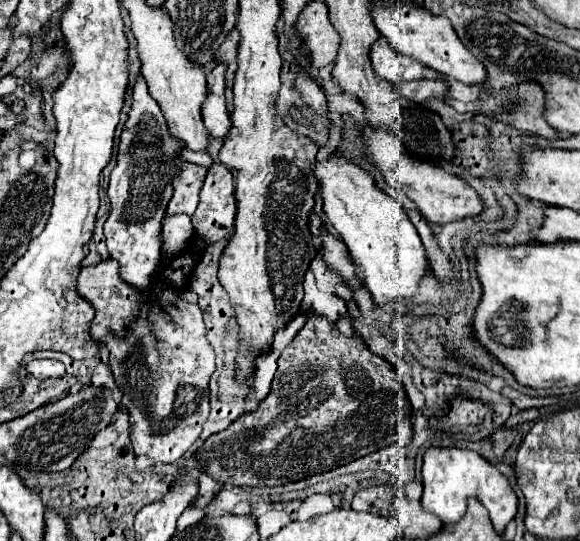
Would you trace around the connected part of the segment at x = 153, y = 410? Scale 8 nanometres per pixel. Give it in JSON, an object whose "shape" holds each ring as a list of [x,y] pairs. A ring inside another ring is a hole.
{"shape":[[[115,259],[81,267],[75,291],[95,309],[91,337],[109,347],[109,365],[123,393],[121,403],[131,417],[135,455],[173,463],[197,443],[201,425],[209,417],[209,377],[215,371],[215,353],[205,339],[199,305],[181,299],[165,303],[149,291],[137,293],[119,277]]]}

